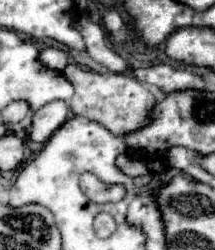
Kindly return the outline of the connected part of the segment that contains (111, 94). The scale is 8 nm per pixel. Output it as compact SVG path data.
M68 64L64 68L64 76L74 84L76 90L74 98L70 100L70 108L74 114L100 122L116 136L134 132L148 122L148 112L154 104L154 96L130 74L98 74L92 70L84 70L78 64Z

